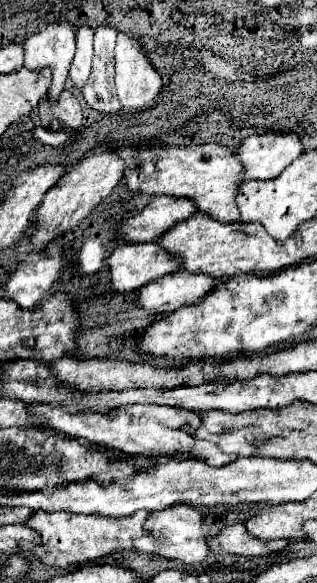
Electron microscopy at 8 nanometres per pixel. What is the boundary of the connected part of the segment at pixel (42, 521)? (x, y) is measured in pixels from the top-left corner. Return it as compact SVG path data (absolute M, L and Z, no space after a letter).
M140 509L138 513L126 517L126 519L98 519L94 515L82 515L82 513L48 513L48 511L34 511L30 519L26 521L28 527L36 529L44 537L46 547L46 565L50 567L68 567L68 565L86 565L94 563L96 559L102 559L106 555L112 555L116 551L136 551L134 539L144 535L144 523L150 517L150 511Z

